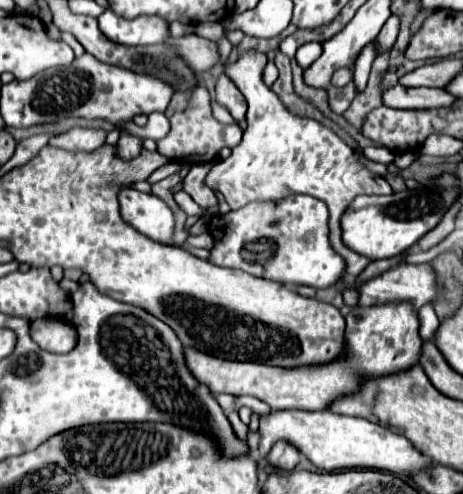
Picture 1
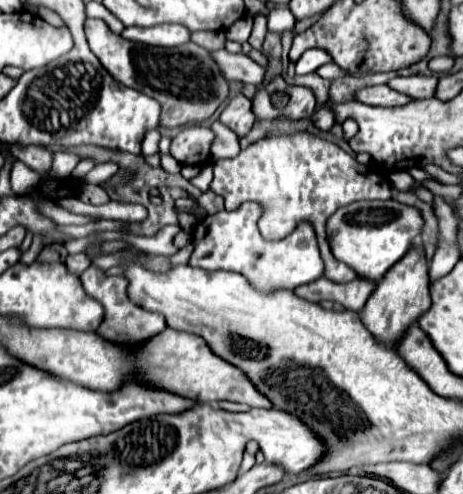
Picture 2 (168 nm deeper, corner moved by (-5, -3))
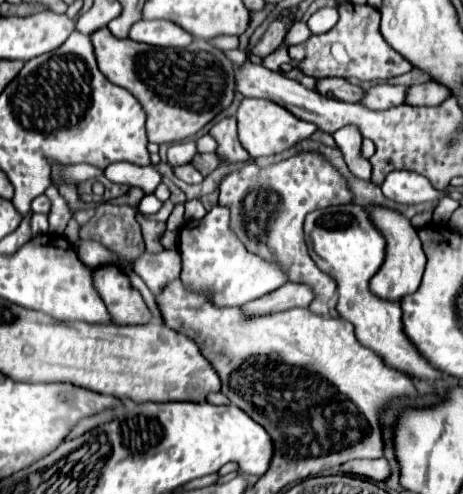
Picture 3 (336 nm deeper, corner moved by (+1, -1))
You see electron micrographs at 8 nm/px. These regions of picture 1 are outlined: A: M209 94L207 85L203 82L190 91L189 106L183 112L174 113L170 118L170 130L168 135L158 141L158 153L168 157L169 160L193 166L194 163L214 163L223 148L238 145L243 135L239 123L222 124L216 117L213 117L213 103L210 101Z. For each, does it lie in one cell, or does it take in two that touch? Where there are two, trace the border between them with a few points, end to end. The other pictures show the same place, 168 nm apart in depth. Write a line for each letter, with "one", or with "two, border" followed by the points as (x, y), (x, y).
A: one

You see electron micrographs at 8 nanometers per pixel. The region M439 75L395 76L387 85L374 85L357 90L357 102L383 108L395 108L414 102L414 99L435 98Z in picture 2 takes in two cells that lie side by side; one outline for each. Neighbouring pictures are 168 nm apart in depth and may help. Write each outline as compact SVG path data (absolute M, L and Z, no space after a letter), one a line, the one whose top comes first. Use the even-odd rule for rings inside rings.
M415 74L414 76L395 76L387 86L402 92L402 94L410 95L416 100L435 98L436 88L438 87L439 75L432 74L422 76L422 74Z
M374 85L372 87L361 88L357 90L357 102L369 104L369 106L378 106L383 108L395 108L414 102L415 98L410 95L396 92L387 85Z

